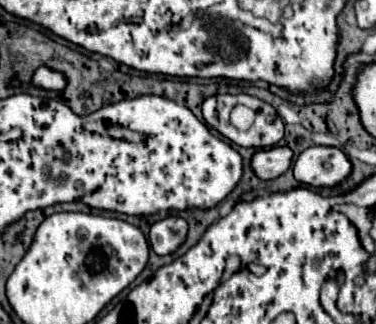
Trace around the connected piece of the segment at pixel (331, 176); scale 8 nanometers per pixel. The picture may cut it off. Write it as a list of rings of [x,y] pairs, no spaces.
[[[309,147],[295,161],[295,179],[309,187],[337,187],[353,171],[351,159],[339,147]]]

